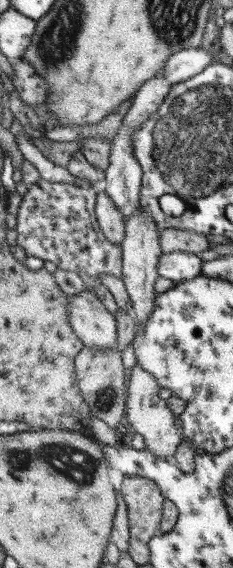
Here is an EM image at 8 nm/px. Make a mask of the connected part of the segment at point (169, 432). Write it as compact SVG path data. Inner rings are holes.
M139 364L131 370L129 380L128 417L129 424L134 428L135 433L143 437L145 448L151 453L157 454L165 461L172 461L179 444L183 442L181 430L175 426L177 417L167 406L167 399L159 397L159 390L163 386Z

